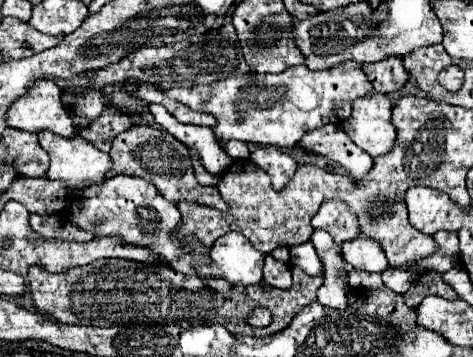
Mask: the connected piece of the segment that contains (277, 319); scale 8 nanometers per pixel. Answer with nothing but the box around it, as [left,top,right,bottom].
[28,258,324,336]

